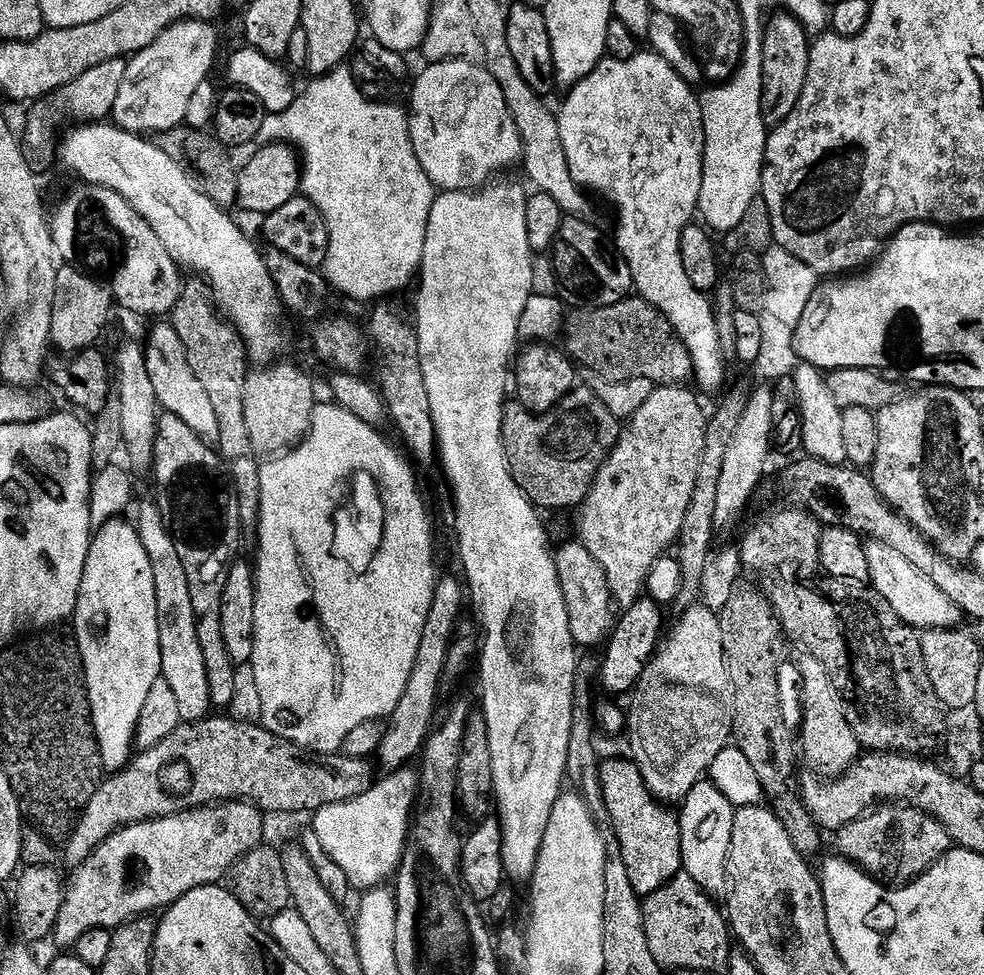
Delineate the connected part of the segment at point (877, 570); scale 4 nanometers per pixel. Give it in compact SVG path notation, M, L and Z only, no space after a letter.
M868 540L864 545L866 550L866 562L870 566L868 580L871 587L875 588L886 602L907 624L912 625L917 630L927 630L929 628L954 628L961 623L962 613L926 574L921 574L917 568L910 566L906 558L902 558L891 546L882 546L882 542Z

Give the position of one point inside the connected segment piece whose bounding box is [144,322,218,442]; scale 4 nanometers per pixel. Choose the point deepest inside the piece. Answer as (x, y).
(179, 394)

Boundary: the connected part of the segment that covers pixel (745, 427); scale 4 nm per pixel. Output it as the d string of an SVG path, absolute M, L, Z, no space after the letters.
M760 390L748 400L746 413L738 424L737 433L726 450L722 464L721 477L718 480L717 507L714 510L716 530L730 529L740 518L746 504L757 490L768 464L770 450L773 449L772 426L773 396L771 391Z

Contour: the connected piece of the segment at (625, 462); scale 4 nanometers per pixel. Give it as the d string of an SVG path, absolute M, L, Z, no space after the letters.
M660 386L652 391L642 410L623 425L620 441L600 467L587 498L578 509L578 543L592 555L598 566L602 566L612 599L621 609L629 608L641 599L650 570L679 541L686 510L690 510L690 498L694 498L708 426L706 412L704 416L704 408L700 405L701 397L688 390L684 386Z

